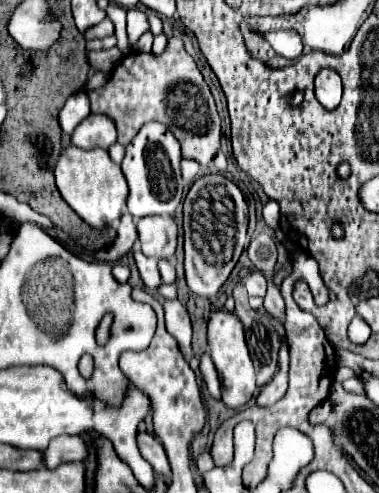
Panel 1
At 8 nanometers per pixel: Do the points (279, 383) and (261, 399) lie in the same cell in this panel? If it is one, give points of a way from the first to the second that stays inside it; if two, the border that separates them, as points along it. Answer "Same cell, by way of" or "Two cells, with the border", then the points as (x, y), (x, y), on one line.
Same cell, by way of (274, 394)

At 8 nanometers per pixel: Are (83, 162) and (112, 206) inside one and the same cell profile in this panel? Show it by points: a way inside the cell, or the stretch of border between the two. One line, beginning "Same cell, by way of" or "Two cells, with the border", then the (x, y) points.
Same cell, by way of (101, 186)

